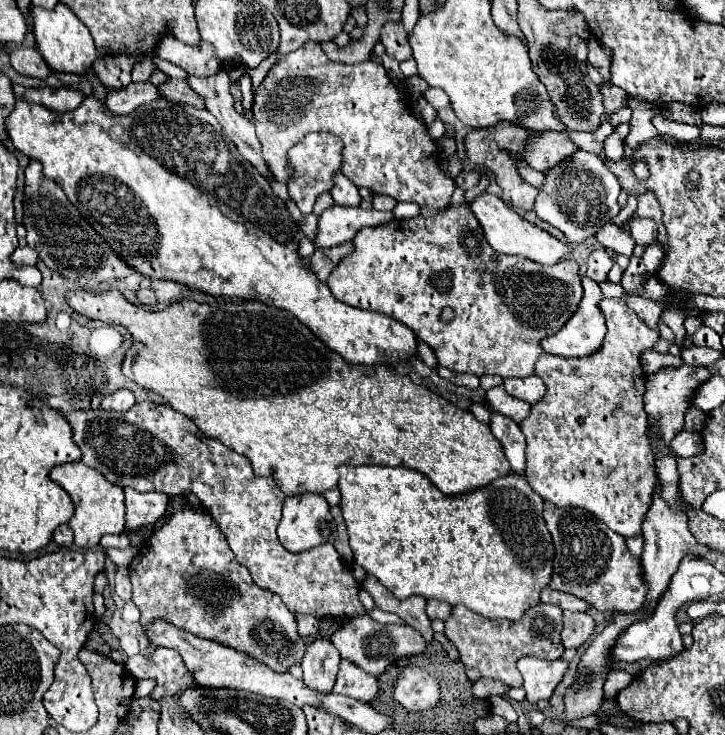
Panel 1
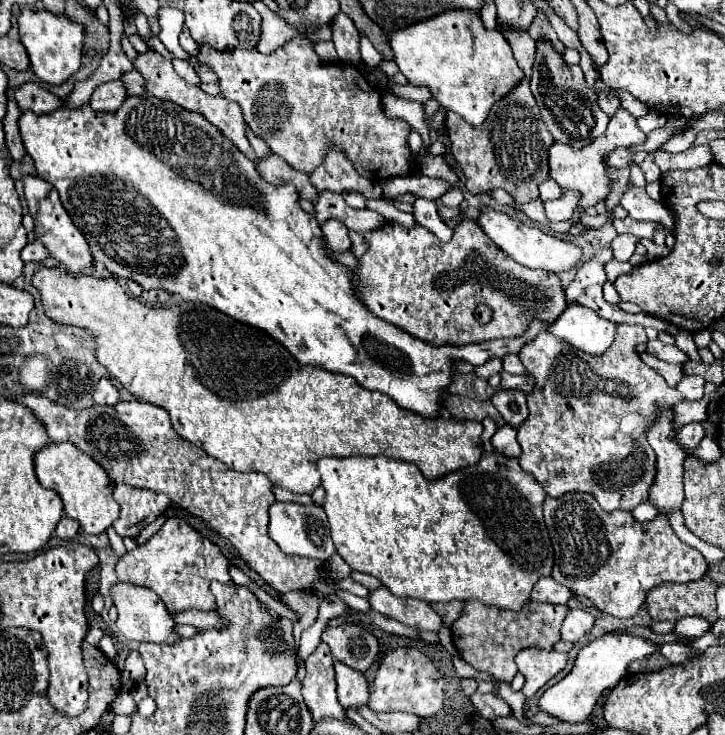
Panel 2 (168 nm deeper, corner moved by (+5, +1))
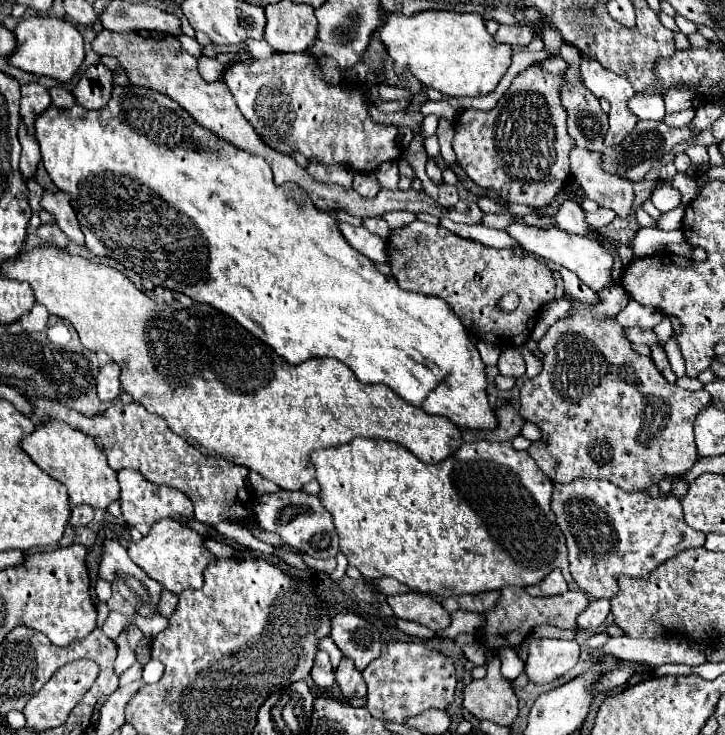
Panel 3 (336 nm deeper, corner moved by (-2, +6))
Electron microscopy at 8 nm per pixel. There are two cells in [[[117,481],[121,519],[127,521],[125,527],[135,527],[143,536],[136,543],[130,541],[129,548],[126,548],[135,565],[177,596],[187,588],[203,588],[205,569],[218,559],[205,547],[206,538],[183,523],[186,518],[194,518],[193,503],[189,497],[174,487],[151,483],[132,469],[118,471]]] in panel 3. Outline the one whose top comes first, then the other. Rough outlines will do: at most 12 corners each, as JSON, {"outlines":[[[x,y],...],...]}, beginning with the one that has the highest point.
{"outlines":[[[118,471],[121,519],[147,535],[164,517],[194,518],[179,489]],[[164,517],[129,557],[151,579],[179,596],[203,588],[218,559],[206,538]]]}

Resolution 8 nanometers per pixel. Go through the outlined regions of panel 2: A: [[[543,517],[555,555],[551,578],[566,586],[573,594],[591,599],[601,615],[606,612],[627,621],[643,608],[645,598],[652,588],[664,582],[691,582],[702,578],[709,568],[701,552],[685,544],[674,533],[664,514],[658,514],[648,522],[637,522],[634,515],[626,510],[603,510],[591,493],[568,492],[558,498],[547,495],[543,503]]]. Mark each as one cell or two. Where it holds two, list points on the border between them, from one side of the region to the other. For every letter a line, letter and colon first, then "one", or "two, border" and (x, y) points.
A: one

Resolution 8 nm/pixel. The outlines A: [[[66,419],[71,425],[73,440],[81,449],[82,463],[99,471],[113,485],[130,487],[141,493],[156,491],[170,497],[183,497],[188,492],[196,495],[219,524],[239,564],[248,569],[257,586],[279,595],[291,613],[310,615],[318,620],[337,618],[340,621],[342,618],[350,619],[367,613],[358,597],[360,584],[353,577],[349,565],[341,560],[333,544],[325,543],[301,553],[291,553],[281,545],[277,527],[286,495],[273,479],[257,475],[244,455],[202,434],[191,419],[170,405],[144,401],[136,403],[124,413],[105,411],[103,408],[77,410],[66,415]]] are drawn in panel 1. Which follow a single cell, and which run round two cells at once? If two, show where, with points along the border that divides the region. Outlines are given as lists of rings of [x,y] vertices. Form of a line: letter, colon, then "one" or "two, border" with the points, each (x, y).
A: one

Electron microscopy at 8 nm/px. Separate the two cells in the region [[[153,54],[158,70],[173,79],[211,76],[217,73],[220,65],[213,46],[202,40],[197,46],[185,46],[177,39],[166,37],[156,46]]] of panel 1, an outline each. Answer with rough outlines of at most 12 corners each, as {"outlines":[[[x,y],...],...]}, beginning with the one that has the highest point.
{"outlines":[[[166,37],[153,54],[178,65],[192,78],[211,76],[220,65],[202,40],[185,46]],[[153,59],[158,70],[173,79],[188,80],[189,75],[165,59]]]}

